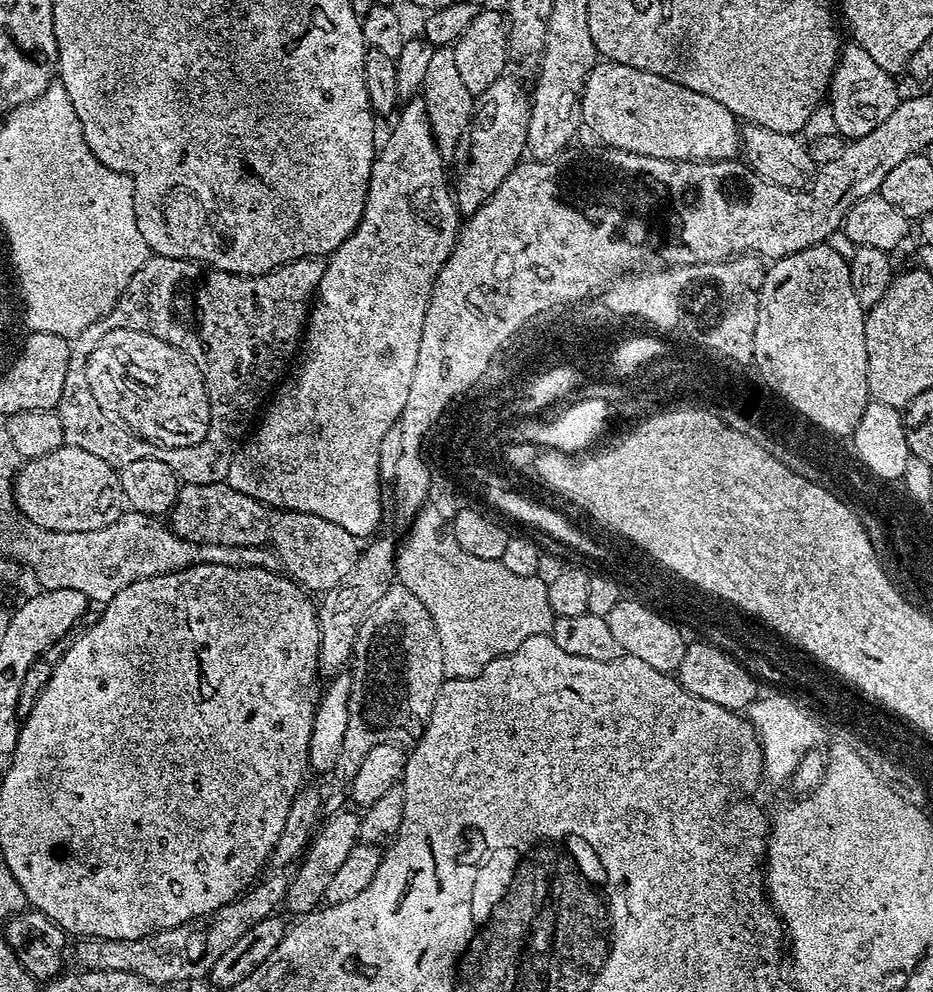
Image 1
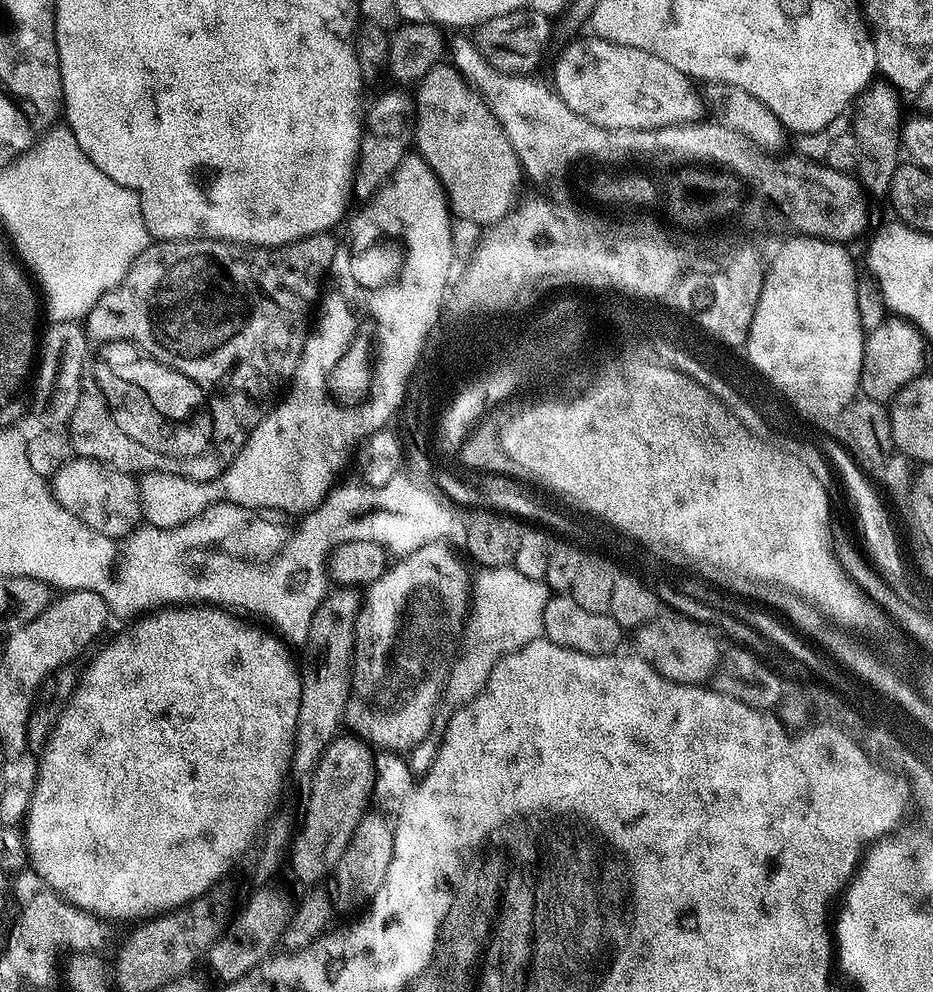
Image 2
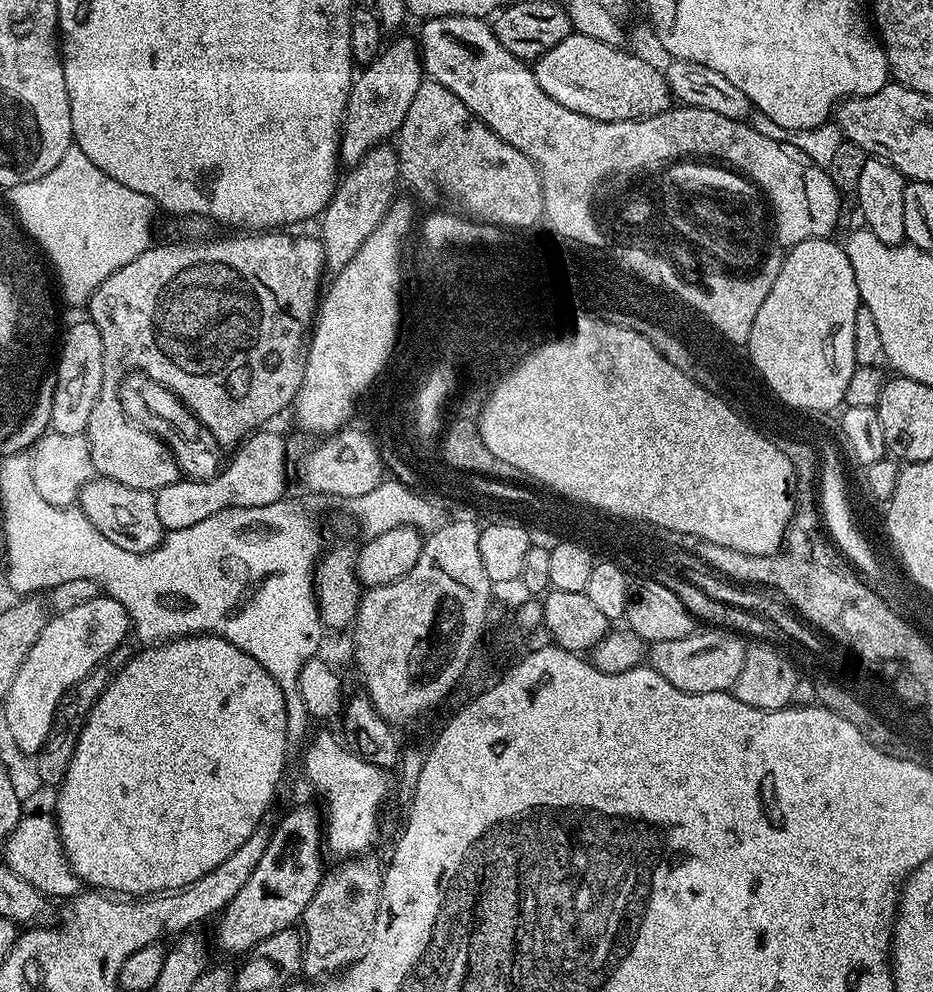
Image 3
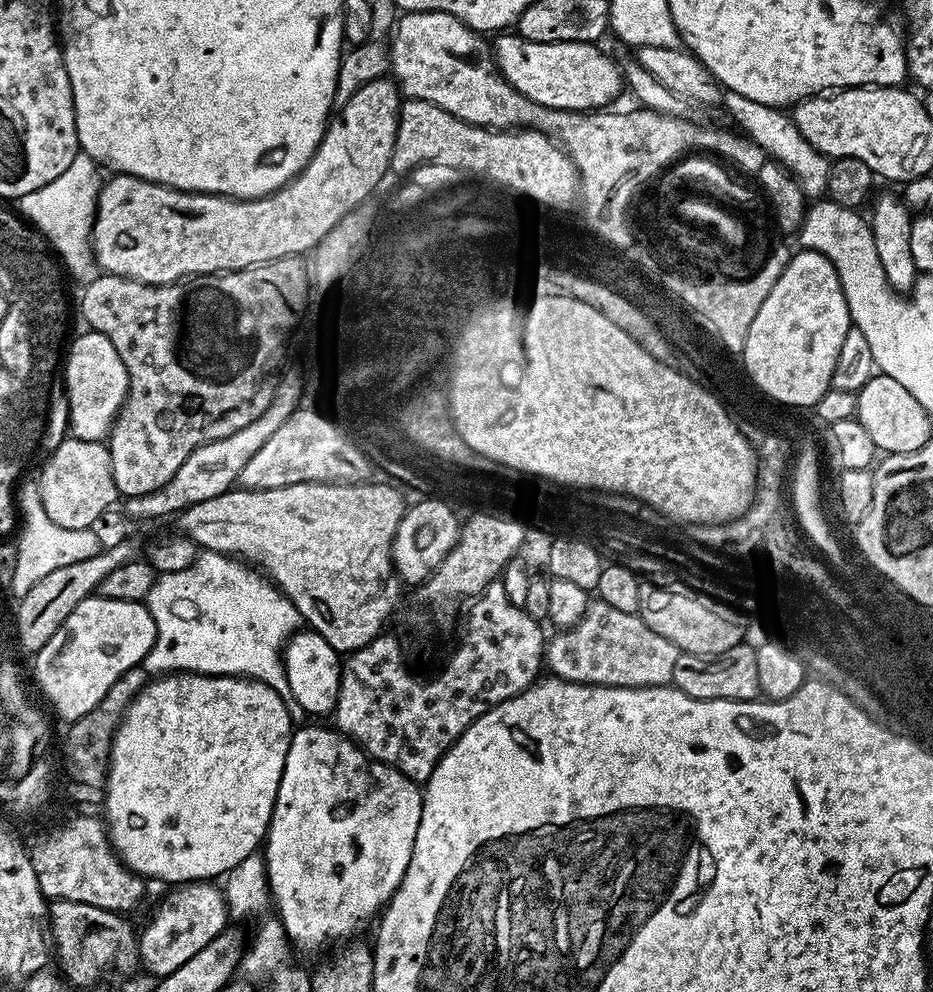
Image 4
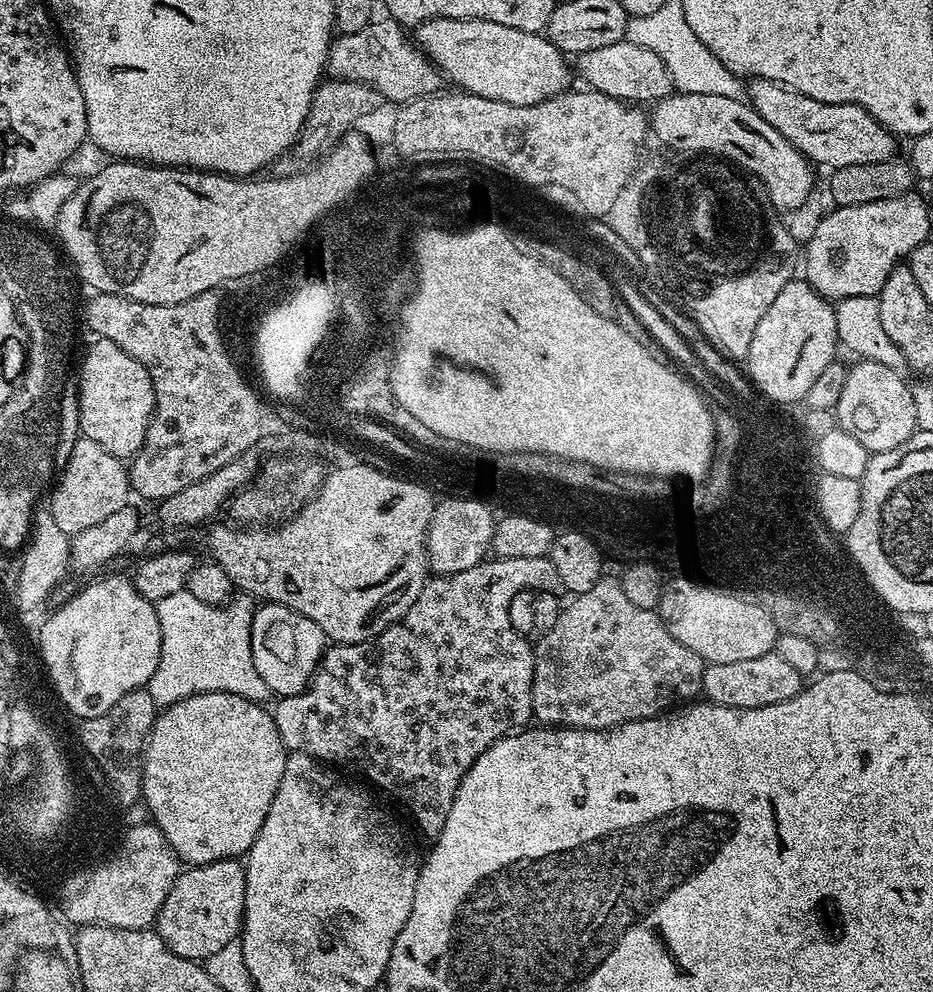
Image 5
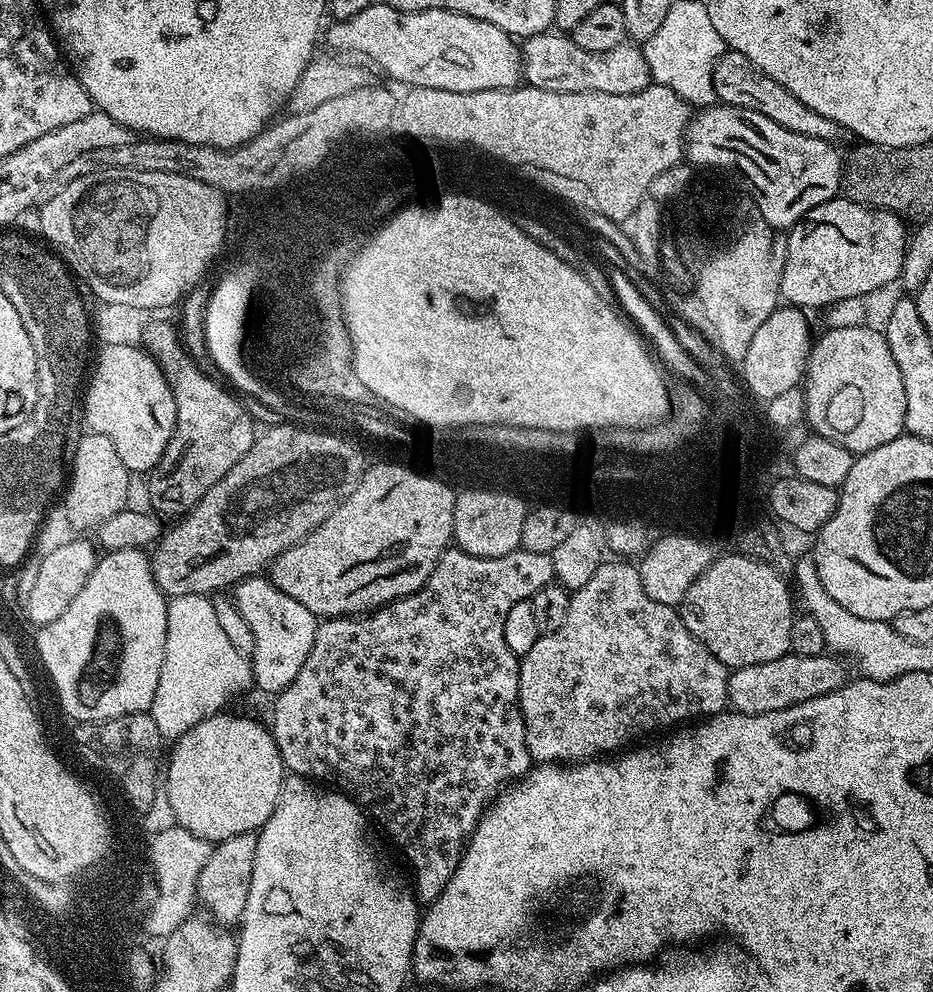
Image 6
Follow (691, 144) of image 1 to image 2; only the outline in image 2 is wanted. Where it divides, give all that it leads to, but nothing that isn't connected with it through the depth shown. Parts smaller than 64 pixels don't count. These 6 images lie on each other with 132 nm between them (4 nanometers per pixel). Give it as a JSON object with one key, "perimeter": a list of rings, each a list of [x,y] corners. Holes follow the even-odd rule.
{"perimeter":[[[573,39],[568,42],[573,44],[566,45],[556,60],[554,90],[574,114],[607,128],[612,134],[695,124],[703,117],[700,115],[706,112],[706,104],[701,93],[700,96],[696,93],[692,77],[674,70],[662,58],[646,54],[646,50],[591,39]]]}

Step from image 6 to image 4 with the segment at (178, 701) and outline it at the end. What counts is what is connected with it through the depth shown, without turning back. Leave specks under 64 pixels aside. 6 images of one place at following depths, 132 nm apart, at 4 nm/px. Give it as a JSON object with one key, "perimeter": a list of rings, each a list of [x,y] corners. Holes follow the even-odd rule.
{"perimeter":[[[201,551],[196,561],[186,566],[186,570],[157,575],[154,586],[150,586],[146,607],[156,627],[156,641],[142,665],[149,677],[159,678],[174,672],[197,672],[203,676],[246,676],[270,686],[270,690],[282,698],[293,725],[305,723],[306,714],[302,706],[298,706],[298,698],[290,694],[282,659],[288,641],[296,635],[302,621],[290,598],[282,595],[280,589],[255,567],[243,560],[224,556],[221,552]]]}

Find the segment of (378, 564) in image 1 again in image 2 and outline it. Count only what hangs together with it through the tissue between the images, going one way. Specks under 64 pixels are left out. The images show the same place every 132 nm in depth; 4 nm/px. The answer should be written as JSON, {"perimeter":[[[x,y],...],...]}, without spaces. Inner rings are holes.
{"perimeter":[[[336,586],[325,595],[310,622],[308,643],[303,649],[304,664],[302,660],[300,672],[296,746],[292,750],[292,768],[295,771],[307,773],[319,760],[328,743],[336,739],[341,731],[344,714],[349,707],[348,696],[350,700],[354,688],[352,647],[356,644],[356,619],[359,616],[361,619],[361,593],[352,586]]]}

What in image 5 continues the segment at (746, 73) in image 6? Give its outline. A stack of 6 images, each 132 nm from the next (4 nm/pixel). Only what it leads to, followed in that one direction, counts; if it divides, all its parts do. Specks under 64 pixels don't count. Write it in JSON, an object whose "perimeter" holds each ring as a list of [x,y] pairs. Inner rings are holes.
{"perimeter":[[[759,78],[747,81],[746,100],[813,165],[825,164],[828,170],[835,170],[842,166],[886,164],[895,157],[892,155],[896,152],[897,137],[857,104],[818,102],[793,88]]]}

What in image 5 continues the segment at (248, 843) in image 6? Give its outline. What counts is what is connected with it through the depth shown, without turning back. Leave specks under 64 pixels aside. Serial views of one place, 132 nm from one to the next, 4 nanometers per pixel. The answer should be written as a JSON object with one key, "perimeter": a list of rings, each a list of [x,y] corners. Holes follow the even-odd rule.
{"perimeter":[[[239,859],[188,866],[179,873],[156,916],[154,930],[170,951],[205,962],[241,935],[246,902],[246,874]]]}

